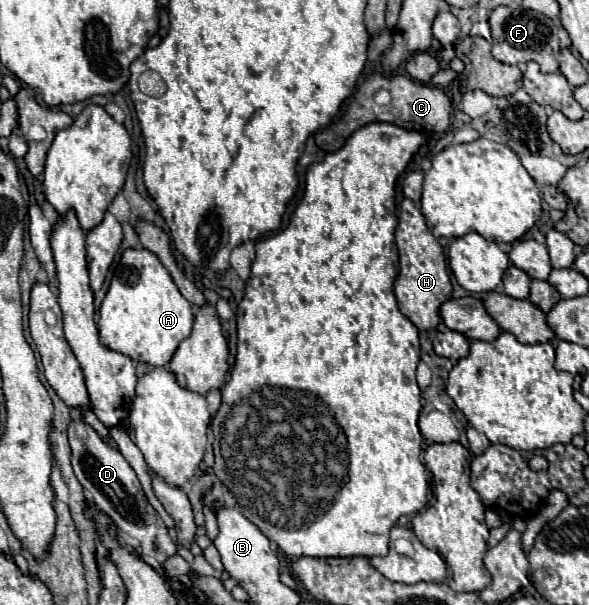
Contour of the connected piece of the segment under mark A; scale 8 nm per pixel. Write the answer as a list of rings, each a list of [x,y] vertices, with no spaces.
[[[126,249],[100,307],[100,343],[136,363],[164,367],[170,363],[178,343],[190,335],[192,325],[190,303],[180,295],[158,257],[148,249]]]

